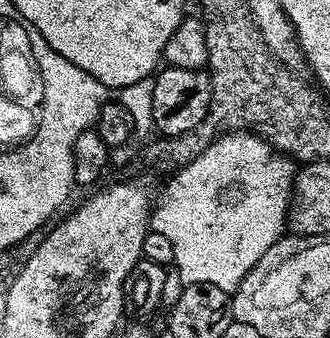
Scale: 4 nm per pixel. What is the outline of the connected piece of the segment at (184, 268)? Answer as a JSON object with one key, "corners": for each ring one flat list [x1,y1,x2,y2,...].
{"corners":[[227,132,218,135,216,140,211,141,207,146,207,150,203,150,203,154,199,154,199,158,195,158,189,164,176,169,172,173,173,176,165,184,165,189,161,192,161,197,156,197,155,203,151,208,149,217,149,227,152,231,164,234,171,241,171,250,173,251,172,267,177,268,177,276,182,280,182,285,193,283,211,283,220,290,232,294,237,291,239,285,243,282,243,278,250,270,257,265,259,258,263,258,263,254,267,254,267,250,271,250,271,246,276,240,281,239,287,228,289,218,289,201,293,198,293,177,295,175,295,164,290,157,284,152,278,152,277,149,262,140,260,136,255,136,251,132]]}

